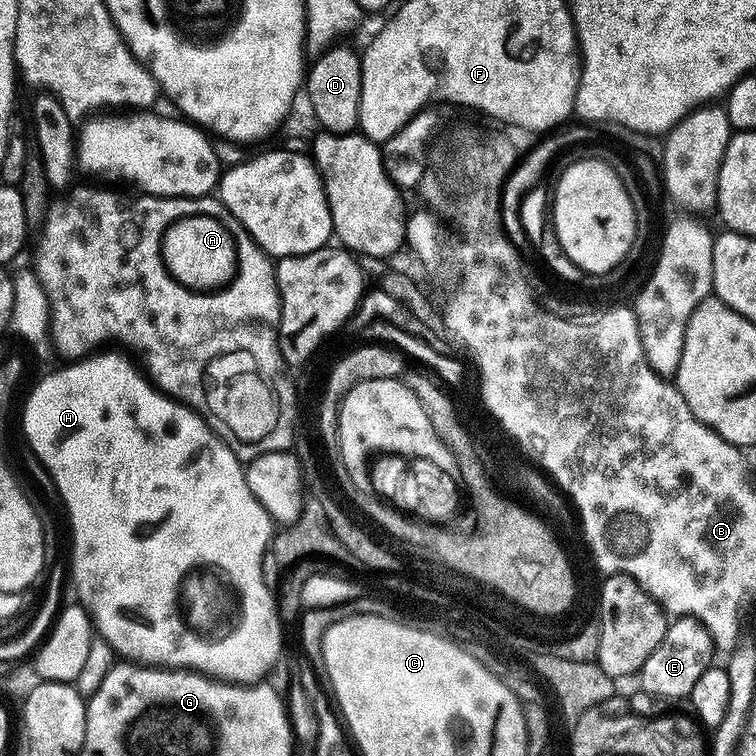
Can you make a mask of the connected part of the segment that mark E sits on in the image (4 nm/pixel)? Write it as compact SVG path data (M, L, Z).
M676 618L669 623L662 642L646 658L638 673L639 687L648 692L652 698L661 696L664 700L680 700L691 697L694 682L702 678L702 674L713 663L714 645L712 635L706 631L699 620Z

